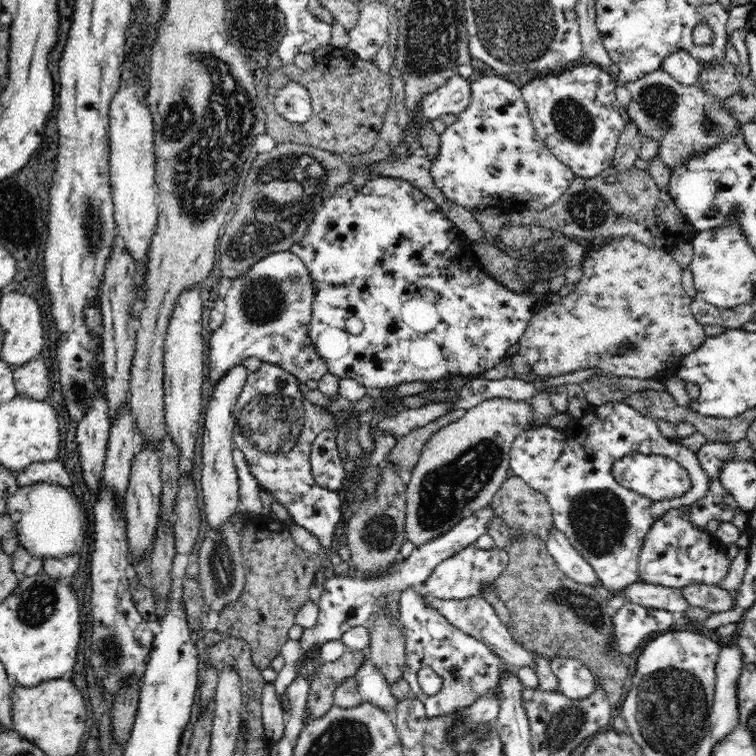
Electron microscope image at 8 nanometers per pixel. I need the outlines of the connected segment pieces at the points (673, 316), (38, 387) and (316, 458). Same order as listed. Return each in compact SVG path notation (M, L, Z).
M632 237L614 238L609 245L606 245L598 251L591 252L590 256L587 255L586 258L582 260L582 265L583 275L576 283L575 289L567 294L567 296L560 298L560 302L549 301L546 306L540 308L528 323L523 336L519 338L520 349L518 353L526 358L528 366L531 366L531 372L533 372L532 376L534 376L534 380L537 380L539 384L544 378L562 376L562 374L568 374L568 372L574 372L574 370L582 370L582 368L600 368L604 374L633 379L649 379L652 377L665 378L674 373L678 362L686 356L686 354L690 354L690 352L694 352L694 350L700 348L708 337L704 333L703 325L694 319L692 311L690 310L693 299L690 298L686 290L682 288L683 268L669 252L647 247L632 239Z
M38 357L19 367L14 367L12 376L18 395L44 401L50 394L50 374L44 359Z
M336 430L320 431L312 443L310 462L318 486L331 491L342 491L348 474L338 451Z

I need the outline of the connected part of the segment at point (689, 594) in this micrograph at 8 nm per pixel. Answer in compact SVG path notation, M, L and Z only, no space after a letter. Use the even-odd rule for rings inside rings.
M692 584L681 588L691 606L706 608L713 613L726 612L736 607L734 594L719 586Z

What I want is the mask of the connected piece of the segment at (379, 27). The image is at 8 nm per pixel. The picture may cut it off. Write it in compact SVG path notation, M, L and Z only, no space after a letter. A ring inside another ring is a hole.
M378 1L364 3L361 6L359 22L348 32L348 36L350 42L347 49L350 55L359 63L370 63L389 38L388 6Z

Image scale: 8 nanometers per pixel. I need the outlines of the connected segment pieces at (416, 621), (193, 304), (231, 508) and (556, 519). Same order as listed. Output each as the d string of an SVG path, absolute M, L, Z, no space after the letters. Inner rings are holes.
M408 587L399 599L398 626L404 636L406 652L403 678L409 682L411 697L422 701L428 718L462 711L485 694L492 693L501 700L499 678L508 665L482 642L452 626L434 607L426 605L424 594L422 587ZM422 666L432 668L443 680L442 688L432 696L424 694L418 684L416 672Z
M198 286L184 290L177 298L168 325L164 345L164 412L165 426L180 451L180 476L190 475L194 460L194 444L202 416L202 382L204 382L204 338L202 337L202 298Z
M236 363L214 386L207 402L204 433L202 434L202 472L200 486L204 497L204 514L212 530L220 530L226 521L240 512L239 478L233 459L234 408L250 371Z
M626 401L588 406L582 418L571 417L565 431L553 429L550 425L546 428L533 426L522 431L512 443L509 465L511 475L522 478L526 484L546 495L548 503L551 504L554 527L564 533L570 545L592 566L598 581L614 595L640 582L639 554L653 522L670 510L688 507L706 497L710 486L708 474L702 469L696 450L664 437L657 427L656 420L640 414ZM634 453L661 454L680 463L690 475L691 486L688 495L673 501L652 501L622 486L612 475L612 464Z

